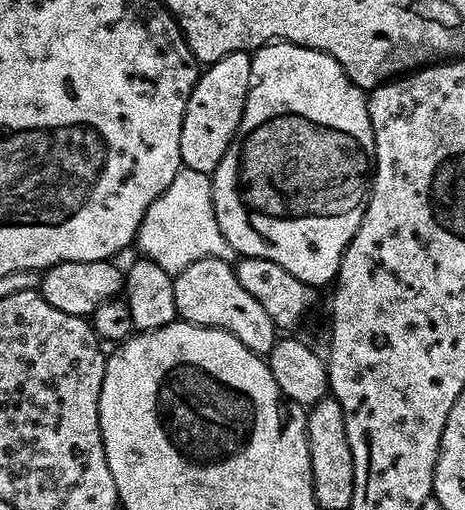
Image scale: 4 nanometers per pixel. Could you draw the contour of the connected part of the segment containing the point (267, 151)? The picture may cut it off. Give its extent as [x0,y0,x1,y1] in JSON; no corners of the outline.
[210,42,376,286]

